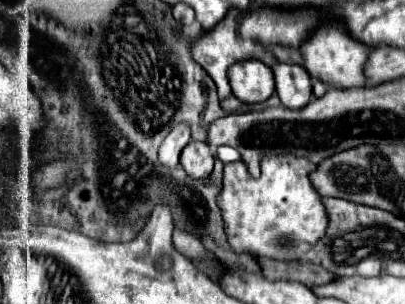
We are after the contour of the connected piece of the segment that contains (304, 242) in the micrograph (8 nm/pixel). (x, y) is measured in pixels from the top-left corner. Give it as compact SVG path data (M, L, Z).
M293 153L263 155L259 165L259 179L247 171L243 161L227 163L223 169L223 189L217 195L217 205L223 215L229 247L235 253L295 263L317 245L329 223L321 195L309 181L309 173L317 165Z

